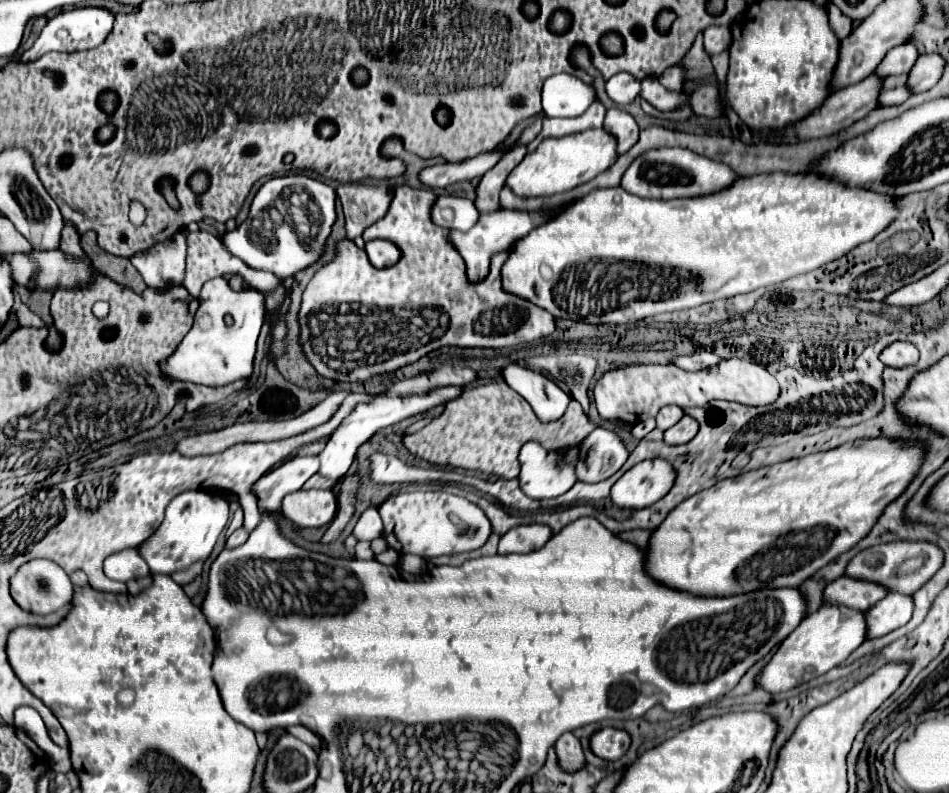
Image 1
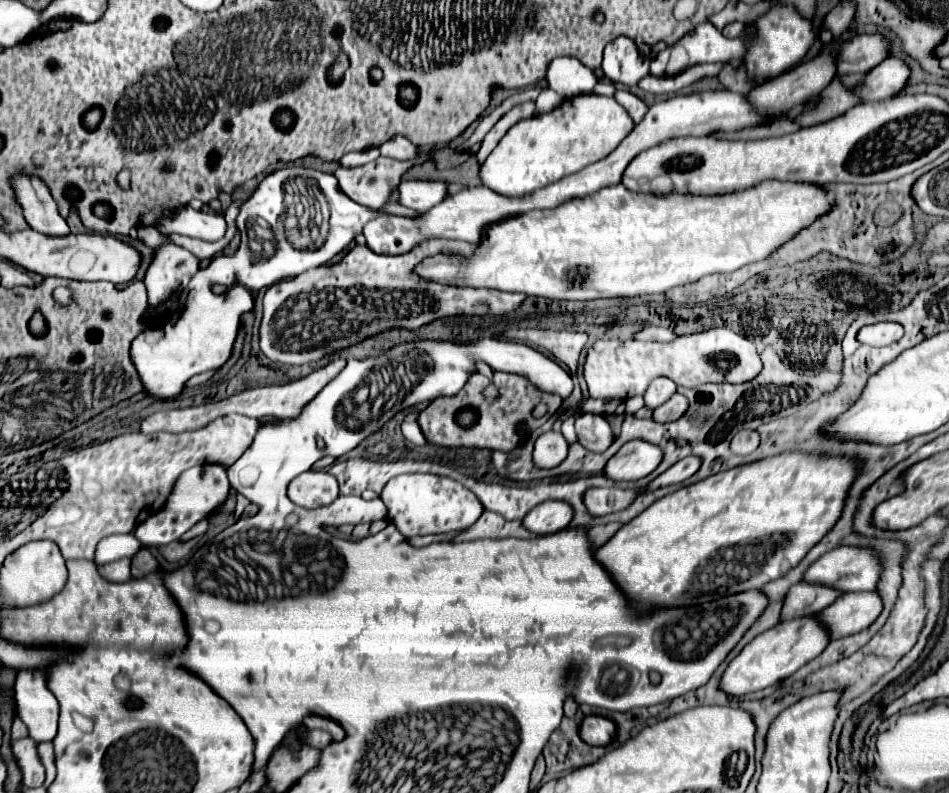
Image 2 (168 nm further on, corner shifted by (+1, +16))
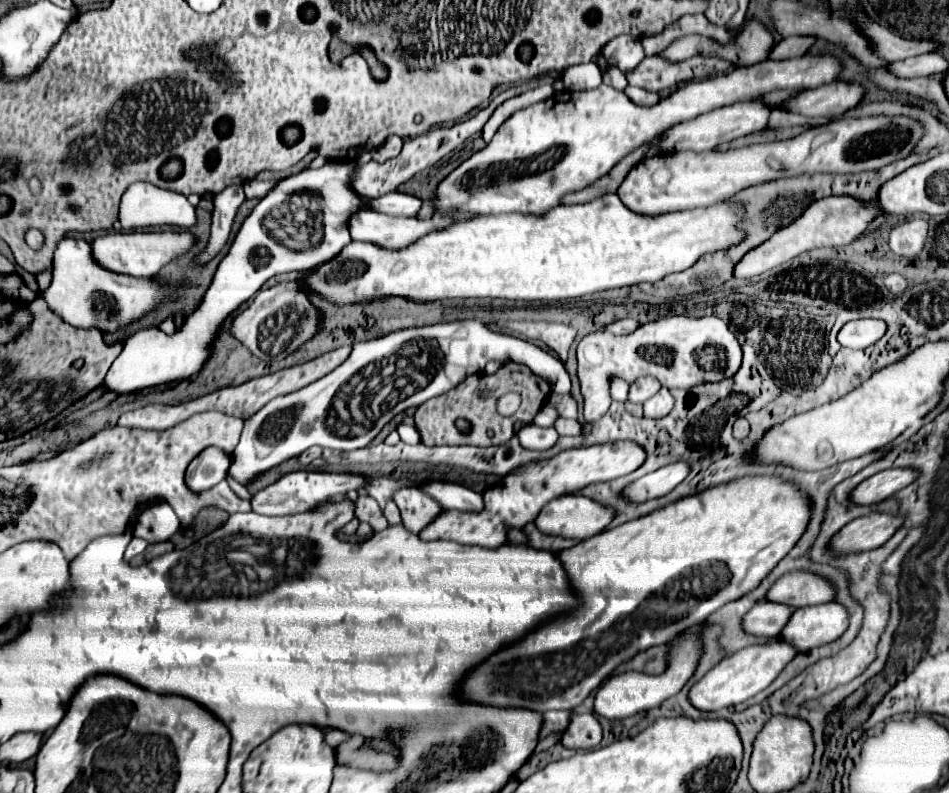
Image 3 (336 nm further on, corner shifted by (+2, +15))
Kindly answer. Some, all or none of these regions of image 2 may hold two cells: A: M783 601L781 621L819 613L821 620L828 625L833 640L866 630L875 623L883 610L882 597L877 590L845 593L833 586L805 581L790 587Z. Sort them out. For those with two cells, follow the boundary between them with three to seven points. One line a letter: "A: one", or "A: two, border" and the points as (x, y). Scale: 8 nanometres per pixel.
A: two, border (845, 594), (840, 595), (827, 607), (818, 612)

